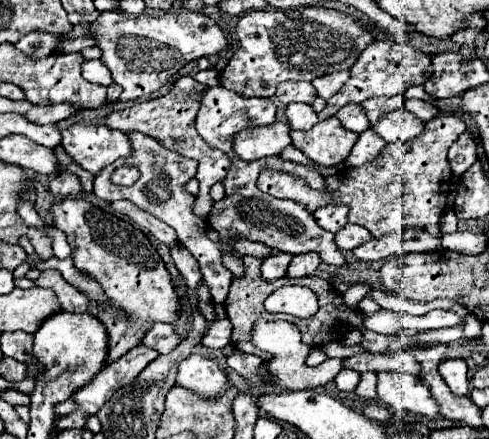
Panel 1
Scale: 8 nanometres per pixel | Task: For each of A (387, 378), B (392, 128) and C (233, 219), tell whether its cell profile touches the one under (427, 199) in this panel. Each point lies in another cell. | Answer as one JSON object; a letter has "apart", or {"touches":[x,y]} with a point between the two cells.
{"A":"apart","B":{"touches":[408,140]},"C":{"touches":[325,185]}}

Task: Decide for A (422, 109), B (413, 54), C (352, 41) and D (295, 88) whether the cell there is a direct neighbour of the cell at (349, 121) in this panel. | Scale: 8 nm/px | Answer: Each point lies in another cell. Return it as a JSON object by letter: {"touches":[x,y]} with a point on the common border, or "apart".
{"A":"apart","B":{"touches":[346,104]},"C":"apart","D":"apart"}

